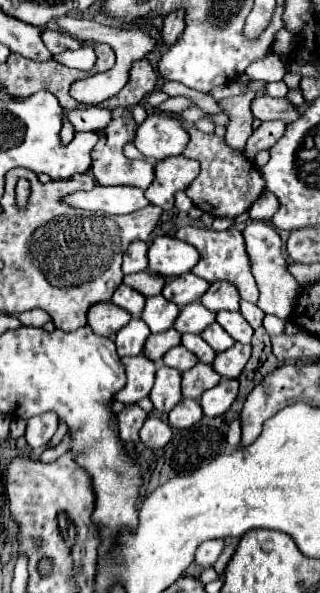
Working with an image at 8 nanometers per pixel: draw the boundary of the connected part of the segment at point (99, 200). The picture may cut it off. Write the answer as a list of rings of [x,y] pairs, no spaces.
[[[96,185],[92,191],[74,191],[62,197],[62,203],[76,209],[92,209],[104,211],[112,215],[132,213],[148,205],[144,191],[136,187],[102,187]]]

